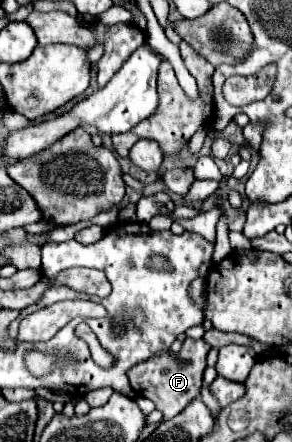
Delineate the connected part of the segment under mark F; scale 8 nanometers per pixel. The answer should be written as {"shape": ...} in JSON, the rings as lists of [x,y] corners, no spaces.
{"shape":[[[186,338],[182,344],[182,350],[178,354],[164,350],[160,354],[154,354],[152,358],[140,362],[138,366],[134,366],[128,374],[130,384],[132,384],[134,392],[142,394],[144,398],[148,398],[156,404],[156,410],[160,410],[164,414],[164,420],[170,420],[170,418],[178,416],[190,402],[200,398],[208,350],[210,350],[210,346],[204,340]]]}

